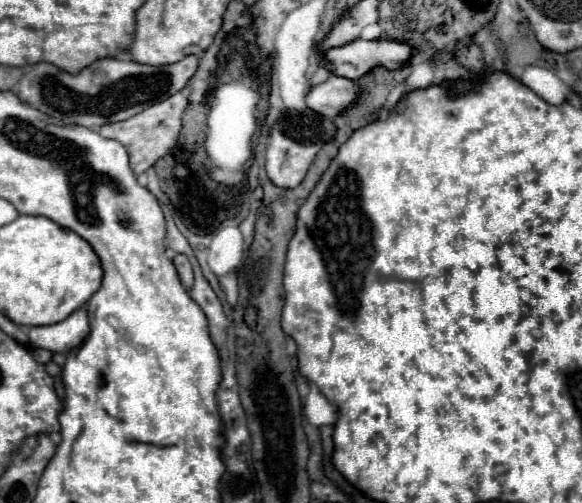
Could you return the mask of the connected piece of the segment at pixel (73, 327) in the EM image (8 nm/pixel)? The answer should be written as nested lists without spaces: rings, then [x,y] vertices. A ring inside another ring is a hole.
[[[78,309],[60,323],[46,325],[46,327],[32,327],[28,331],[28,337],[34,347],[52,353],[68,353],[74,347],[78,347],[88,333],[90,333],[88,315],[84,309]]]

